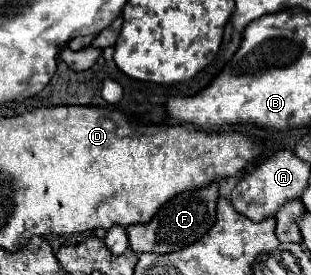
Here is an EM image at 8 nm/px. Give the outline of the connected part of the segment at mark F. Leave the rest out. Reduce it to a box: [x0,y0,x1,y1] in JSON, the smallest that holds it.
[127,183,219,253]

